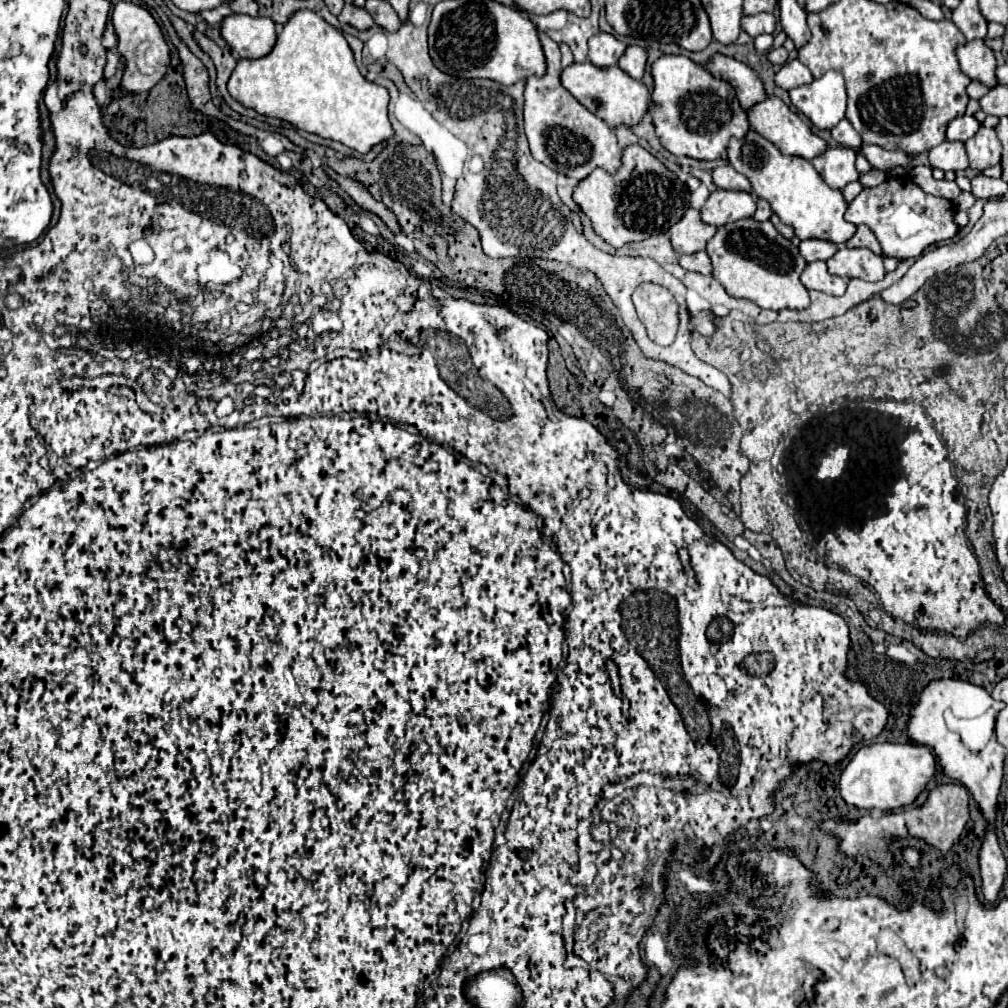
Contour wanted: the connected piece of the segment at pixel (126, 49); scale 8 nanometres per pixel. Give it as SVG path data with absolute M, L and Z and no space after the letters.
M119 2L113 8L111 20L113 20L113 26L115 26L117 40L119 40L119 52L127 60L121 84L129 92L151 90L165 76L165 72L171 64L171 50L169 50L169 44L163 38L159 24L155 22L155 18L151 16L151 12L145 6L133 4L133 2Z

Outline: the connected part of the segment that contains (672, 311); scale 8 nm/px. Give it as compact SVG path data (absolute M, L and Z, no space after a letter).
M645 282L633 292L633 304L649 338L661 346L673 344L679 324L673 294L659 284Z

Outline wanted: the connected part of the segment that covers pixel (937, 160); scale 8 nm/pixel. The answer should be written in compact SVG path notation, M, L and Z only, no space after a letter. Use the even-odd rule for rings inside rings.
M943 142L935 148L929 150L929 164L931 168L941 168L941 170L965 170L969 166L965 146L961 142Z

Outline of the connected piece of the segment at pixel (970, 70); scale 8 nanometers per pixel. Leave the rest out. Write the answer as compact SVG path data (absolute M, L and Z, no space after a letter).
M971 40L957 46L957 58L963 74L983 82L987 88L997 86L997 60L993 50L983 40Z

